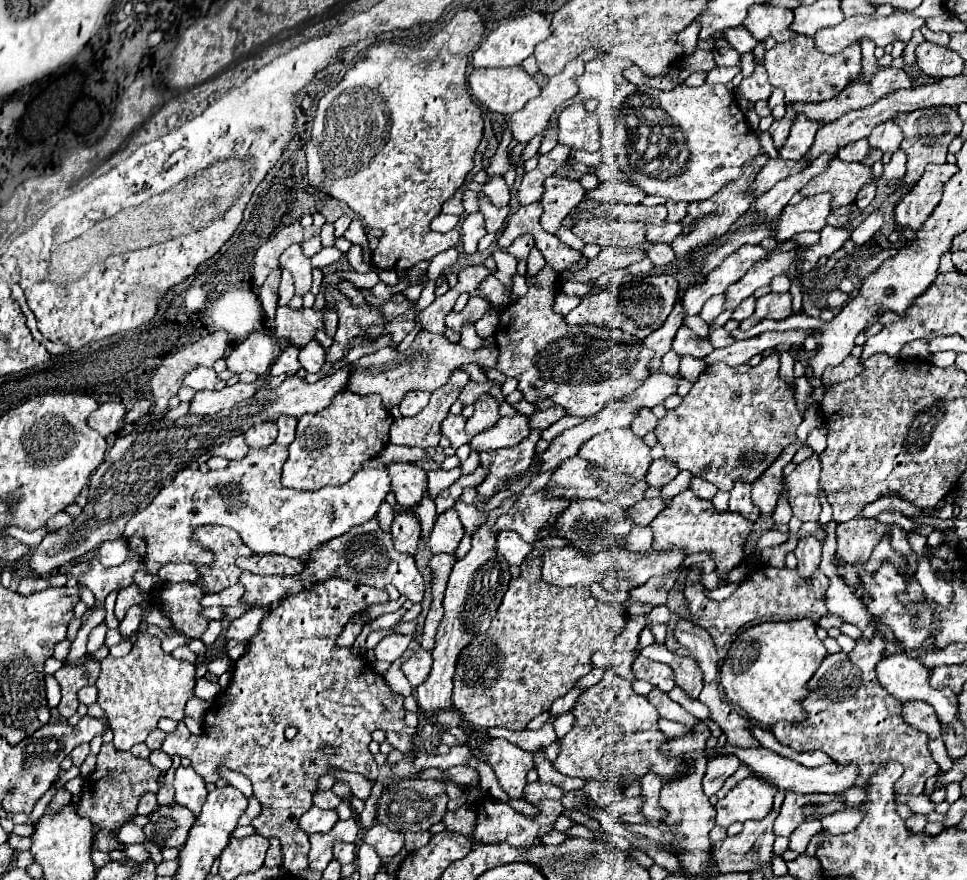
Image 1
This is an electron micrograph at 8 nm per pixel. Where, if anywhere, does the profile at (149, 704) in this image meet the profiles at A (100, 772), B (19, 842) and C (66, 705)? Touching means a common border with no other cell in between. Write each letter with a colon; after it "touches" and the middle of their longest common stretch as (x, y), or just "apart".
A: touches (118, 749)
B: apart
C: touches (99, 673)

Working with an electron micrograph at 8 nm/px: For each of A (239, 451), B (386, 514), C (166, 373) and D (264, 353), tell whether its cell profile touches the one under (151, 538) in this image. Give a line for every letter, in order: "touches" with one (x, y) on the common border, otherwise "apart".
A: touches (241, 457)
B: touches (379, 505)
C: apart
D: apart

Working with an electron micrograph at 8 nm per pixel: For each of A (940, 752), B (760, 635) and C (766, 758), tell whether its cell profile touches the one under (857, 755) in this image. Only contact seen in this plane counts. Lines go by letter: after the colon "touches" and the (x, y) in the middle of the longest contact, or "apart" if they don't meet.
A: touches (932, 756)
B: touches (808, 690)
C: touches (850, 762)

